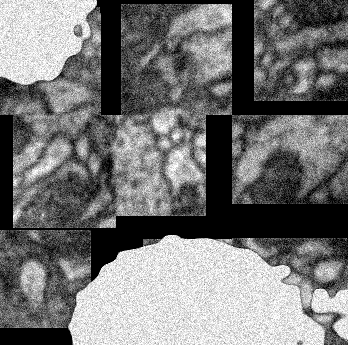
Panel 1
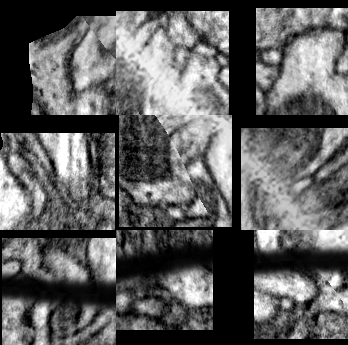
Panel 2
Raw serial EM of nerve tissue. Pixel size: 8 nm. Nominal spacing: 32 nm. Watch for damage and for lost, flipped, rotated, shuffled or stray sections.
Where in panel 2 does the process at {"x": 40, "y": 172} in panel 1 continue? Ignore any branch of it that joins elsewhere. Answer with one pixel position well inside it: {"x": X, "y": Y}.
{"x": 190, "y": 140}

